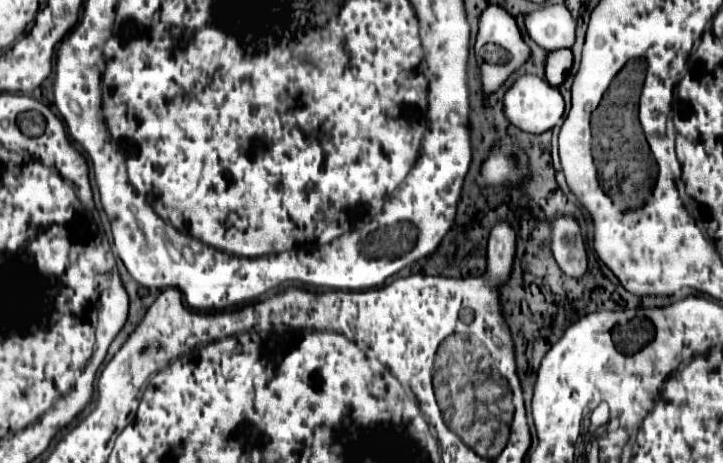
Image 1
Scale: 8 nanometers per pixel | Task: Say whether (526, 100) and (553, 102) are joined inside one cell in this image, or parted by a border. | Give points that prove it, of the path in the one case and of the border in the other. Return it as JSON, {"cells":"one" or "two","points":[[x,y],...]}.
{"cells":"one","points":[[539,99]]}

